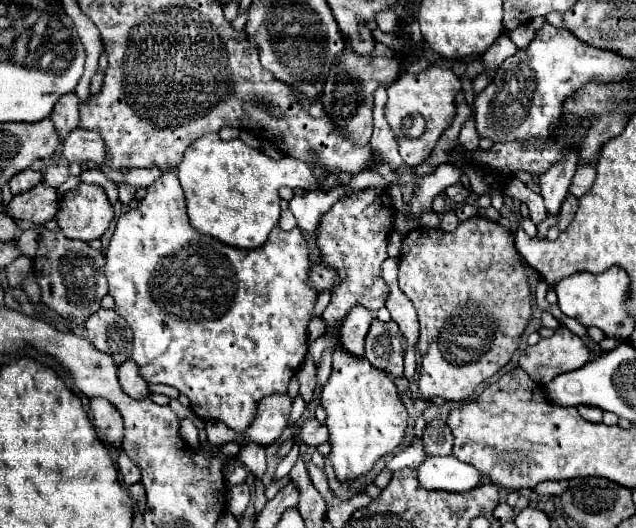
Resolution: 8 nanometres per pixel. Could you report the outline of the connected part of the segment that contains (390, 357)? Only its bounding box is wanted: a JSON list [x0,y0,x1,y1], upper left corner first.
[367,319,405,377]

